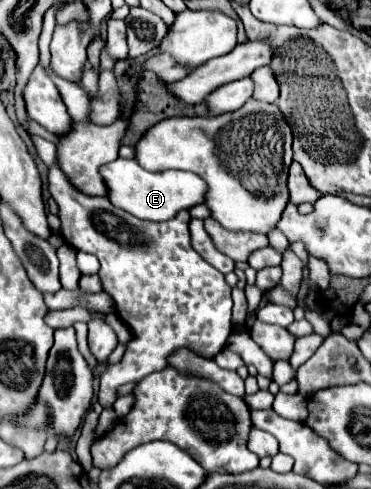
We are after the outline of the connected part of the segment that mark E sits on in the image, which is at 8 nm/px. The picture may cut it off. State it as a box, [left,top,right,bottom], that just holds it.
[102,158,208,222]

